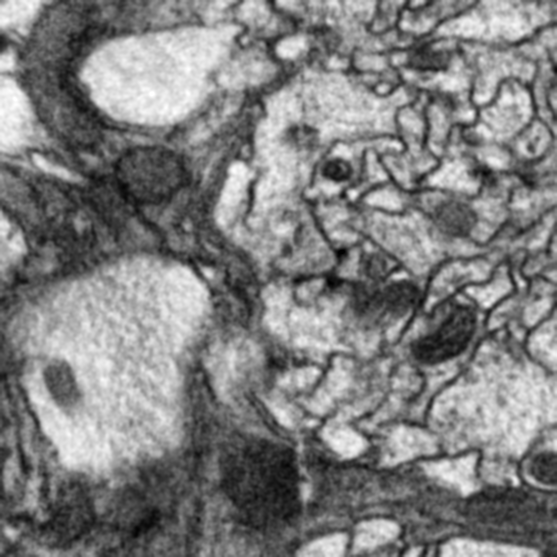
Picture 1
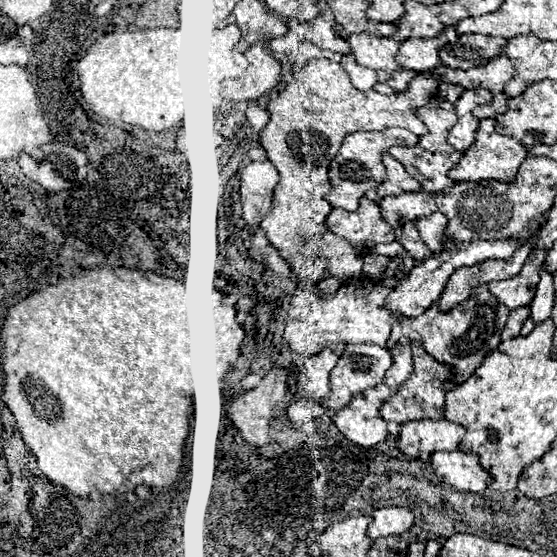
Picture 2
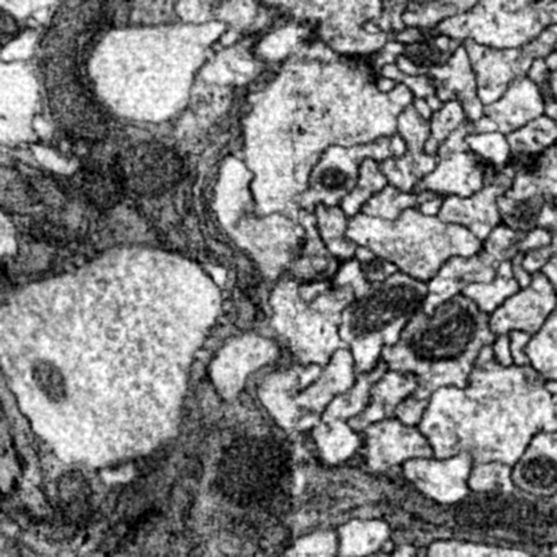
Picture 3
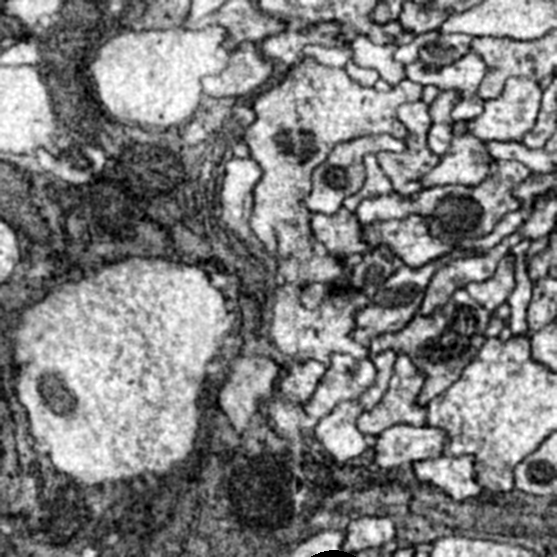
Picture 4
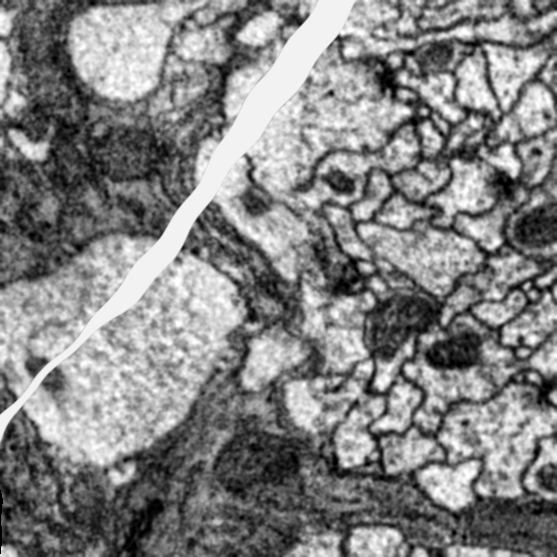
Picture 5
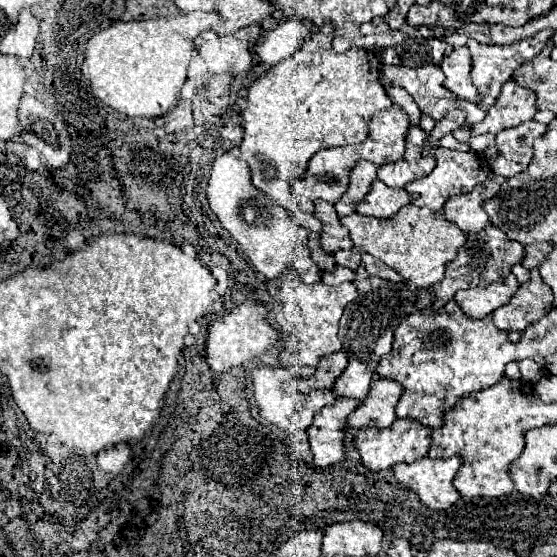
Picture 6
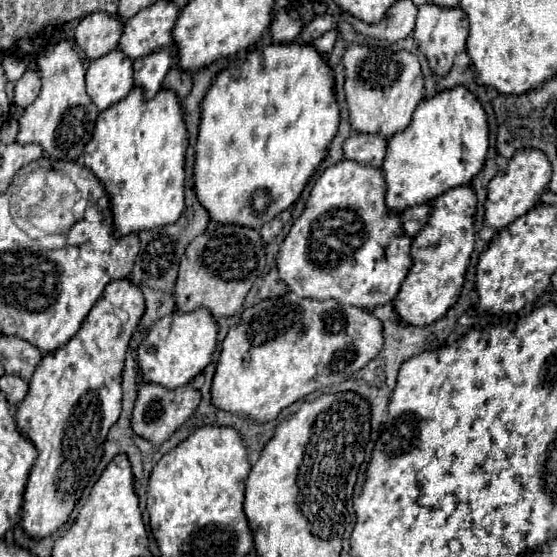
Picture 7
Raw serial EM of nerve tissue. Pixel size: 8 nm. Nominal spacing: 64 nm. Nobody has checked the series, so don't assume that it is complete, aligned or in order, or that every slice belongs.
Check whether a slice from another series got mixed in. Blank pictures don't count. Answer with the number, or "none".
7

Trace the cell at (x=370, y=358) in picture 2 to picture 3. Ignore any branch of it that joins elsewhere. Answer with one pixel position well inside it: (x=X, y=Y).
(x=340, y=376)

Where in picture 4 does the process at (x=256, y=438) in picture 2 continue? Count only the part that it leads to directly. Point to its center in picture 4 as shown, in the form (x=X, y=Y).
(x=251, y=380)

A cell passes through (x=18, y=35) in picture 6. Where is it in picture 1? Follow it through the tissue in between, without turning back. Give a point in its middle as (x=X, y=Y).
(x=5, y=62)

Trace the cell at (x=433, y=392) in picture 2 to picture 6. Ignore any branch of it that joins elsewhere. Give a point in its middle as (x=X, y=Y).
(x=379, y=411)

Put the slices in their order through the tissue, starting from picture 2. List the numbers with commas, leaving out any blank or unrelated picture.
2, 4, 1, 3, 5, 6

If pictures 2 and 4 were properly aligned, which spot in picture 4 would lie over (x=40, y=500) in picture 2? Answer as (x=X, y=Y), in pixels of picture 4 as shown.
(x=49, y=496)

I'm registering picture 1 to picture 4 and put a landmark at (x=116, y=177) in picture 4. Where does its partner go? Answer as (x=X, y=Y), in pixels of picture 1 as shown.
(x=117, y=182)

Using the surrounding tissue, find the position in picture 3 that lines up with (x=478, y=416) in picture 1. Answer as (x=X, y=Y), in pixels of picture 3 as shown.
(x=475, y=421)

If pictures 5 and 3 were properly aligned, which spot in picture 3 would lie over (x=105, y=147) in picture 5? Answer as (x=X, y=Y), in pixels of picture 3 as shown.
(x=127, y=160)

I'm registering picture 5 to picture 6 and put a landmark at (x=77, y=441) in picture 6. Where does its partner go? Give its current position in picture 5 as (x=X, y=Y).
(x=87, y=450)

